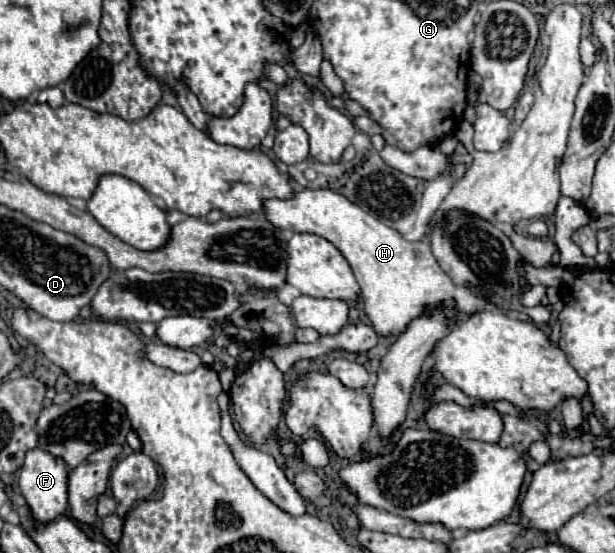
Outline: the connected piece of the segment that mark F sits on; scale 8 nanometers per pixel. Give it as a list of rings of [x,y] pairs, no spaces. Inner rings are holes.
[[[34,448],[26,454],[26,460],[20,468],[20,476],[18,476],[18,490],[24,496],[32,518],[36,518],[38,522],[52,522],[54,518],[60,518],[66,514],[68,508],[68,472],[64,462],[60,462],[60,458],[52,458],[52,454]]]

